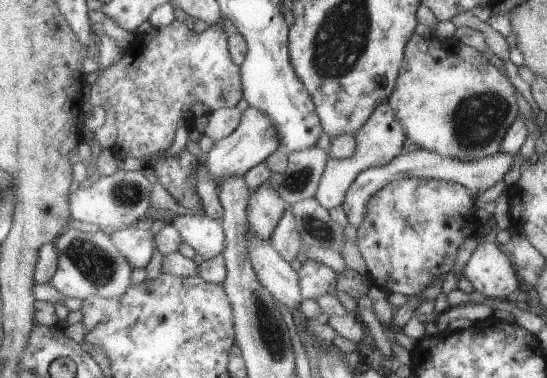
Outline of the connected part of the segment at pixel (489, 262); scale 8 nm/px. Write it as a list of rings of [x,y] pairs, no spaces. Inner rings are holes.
[[[484,224],[476,238],[478,245],[464,268],[464,277],[470,280],[475,291],[484,296],[503,299],[520,285],[513,261],[496,245],[484,240]]]

